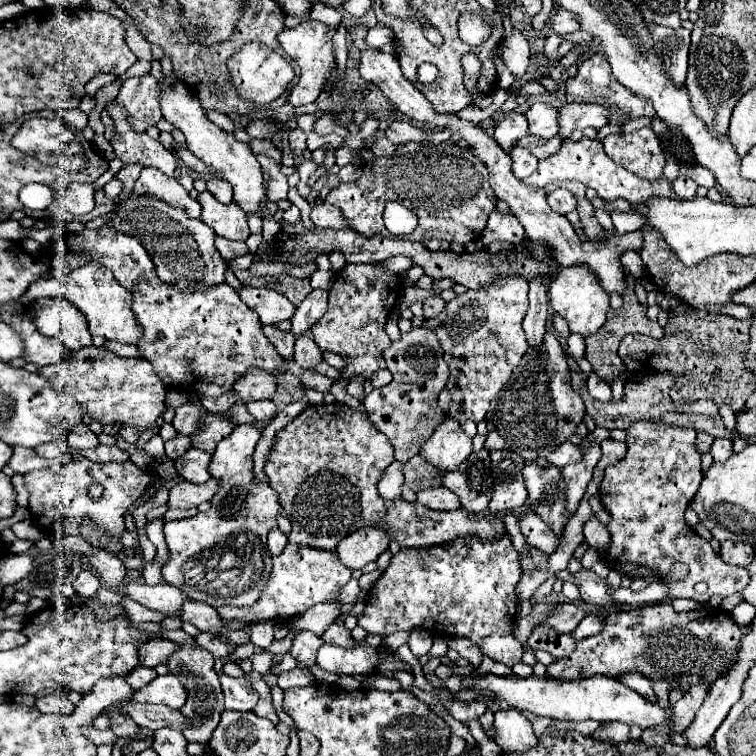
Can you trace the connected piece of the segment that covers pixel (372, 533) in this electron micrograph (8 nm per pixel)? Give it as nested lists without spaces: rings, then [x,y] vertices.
[[[359,529],[337,545],[337,555],[349,569],[361,569],[363,565],[375,561],[389,547],[389,541],[389,533],[383,529]]]

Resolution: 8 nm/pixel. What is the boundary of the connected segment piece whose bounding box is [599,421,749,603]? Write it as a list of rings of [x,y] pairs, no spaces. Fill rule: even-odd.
[[[635,421],[635,423],[631,423],[631,427],[627,429],[627,441],[625,441],[625,443],[627,443],[627,455],[625,455],[625,457],[623,457],[623,459],[621,459],[621,461],[619,461],[617,465],[611,465],[611,467],[607,467],[607,469],[605,469],[605,479],[603,479],[603,483],[601,483],[601,487],[599,487],[599,497],[601,497],[601,503],[603,503],[603,505],[605,505],[605,509],[607,509],[609,513],[611,513],[611,519],[613,519],[613,521],[609,523],[609,533],[611,533],[611,545],[609,545],[609,551],[607,551],[607,555],[605,555],[605,563],[607,563],[607,565],[609,565],[611,569],[615,569],[615,571],[619,571],[619,573],[623,573],[623,575],[631,575],[631,577],[657,577],[659,581],[663,581],[665,585],[669,585],[669,589],[671,589],[671,595],[669,595],[669,597],[671,597],[671,599],[675,599],[675,597],[689,597],[689,599],[695,599],[695,601],[699,601],[699,603],[701,603],[701,601],[705,601],[705,599],[707,599],[707,597],[711,597],[711,595],[721,595],[721,597],[727,597],[727,595],[733,595],[733,593],[737,593],[737,591],[743,591],[743,589],[745,589],[745,585],[749,583],[749,573],[747,573],[747,569],[745,569],[745,567],[739,567],[739,565],[729,565],[729,563],[725,563],[725,561],[723,561],[723,559],[721,559],[721,557],[719,557],[719,555],[717,555],[717,553],[715,553],[715,551],[711,549],[709,541],[701,539],[701,537],[699,537],[699,535],[697,535],[697,533],[695,533],[695,531],[693,531],[691,527],[687,527],[687,523],[685,523],[685,519],[683,519],[683,515],[685,515],[685,509],[689,507],[689,501],[691,501],[691,499],[693,499],[693,495],[697,493],[697,489],[699,489],[699,483],[701,483],[701,477],[703,477],[703,471],[701,471],[701,455],[699,455],[697,447],[695,447],[695,433],[697,433],[697,431],[695,431],[693,427],[677,427],[677,425],[667,425],[667,423],[655,423],[655,421]],[[675,561],[683,561],[683,563],[687,563],[687,565],[689,565],[689,577],[687,577],[685,581],[669,581],[669,579],[663,579],[663,577],[667,575],[669,567],[671,567],[671,565],[673,565]],[[699,581],[705,581],[705,583],[709,585],[709,589],[707,589],[707,597],[705,597],[705,595],[699,595],[699,593],[695,591],[695,585],[697,585]]]

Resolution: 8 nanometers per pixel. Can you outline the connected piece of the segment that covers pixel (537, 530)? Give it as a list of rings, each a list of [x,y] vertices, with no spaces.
[[[523,511],[519,515],[519,527],[525,535],[527,545],[551,555],[557,549],[557,537],[553,537],[553,531],[549,525],[545,525],[533,511]]]

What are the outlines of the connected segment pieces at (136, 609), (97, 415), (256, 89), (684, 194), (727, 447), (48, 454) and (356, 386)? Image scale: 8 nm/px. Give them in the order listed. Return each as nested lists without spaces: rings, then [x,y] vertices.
[[[123,597],[123,605],[135,623],[161,623],[165,619],[165,615],[161,615],[159,611],[149,611],[143,605],[137,605],[137,601],[129,601],[127,597]]]
[[[85,347],[73,353],[67,361],[41,367],[39,373],[47,377],[57,391],[73,395],[87,413],[99,423],[133,425],[139,431],[155,425],[157,417],[165,413],[167,389],[153,373],[149,361],[141,357],[119,357],[107,347]]]
[[[259,43],[245,45],[239,53],[235,53],[227,61],[227,67],[229,67],[233,85],[239,91],[239,95],[247,101],[253,101],[255,105],[269,105],[271,101],[275,101],[281,93],[287,91],[287,87],[295,75],[293,67],[281,55],[277,55],[273,49],[263,47]]]
[[[677,177],[673,181],[673,191],[677,193],[679,199],[693,199],[697,195],[697,183],[691,179],[681,179]]]
[[[715,439],[711,445],[711,455],[715,461],[725,461],[733,455],[733,441],[731,439]]]
[[[57,441],[57,443],[45,443],[41,447],[35,447],[35,451],[39,453],[39,457],[45,457],[45,459],[55,459],[63,453],[69,451],[69,445],[67,441]]]
[[[351,377],[349,379],[349,383],[347,383],[347,387],[345,387],[345,391],[349,393],[349,395],[353,395],[355,399],[363,399],[365,397],[365,393],[363,393],[363,383],[365,383],[365,377]]]

